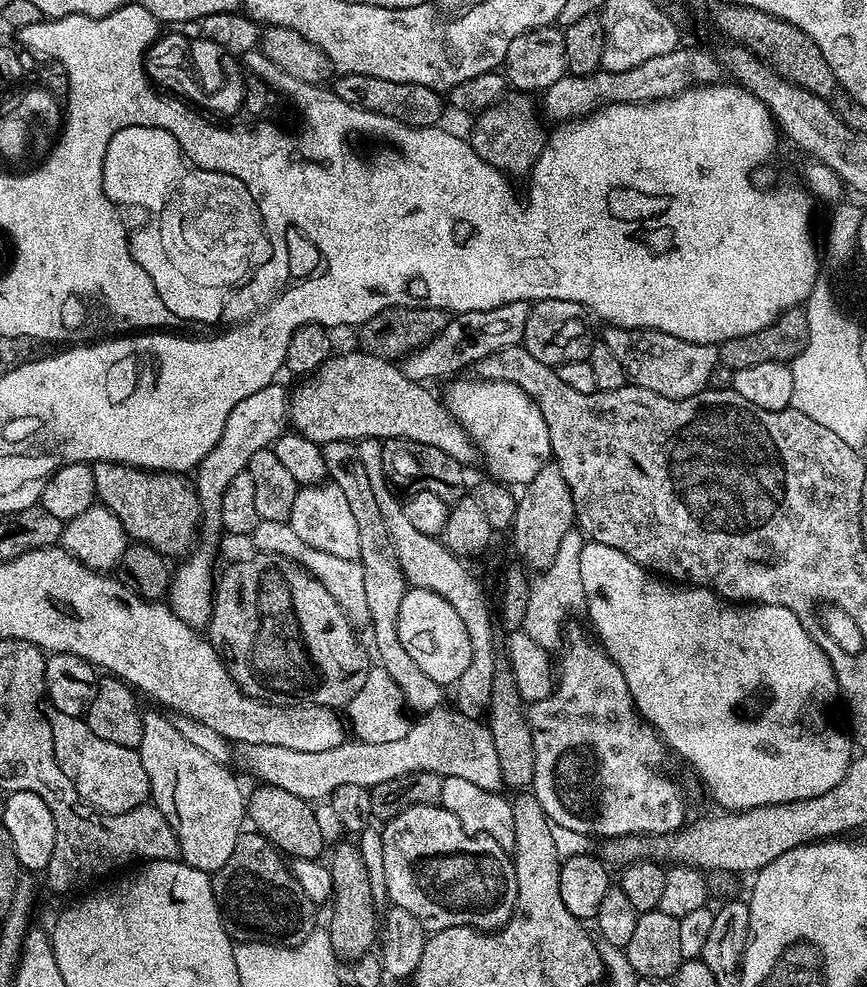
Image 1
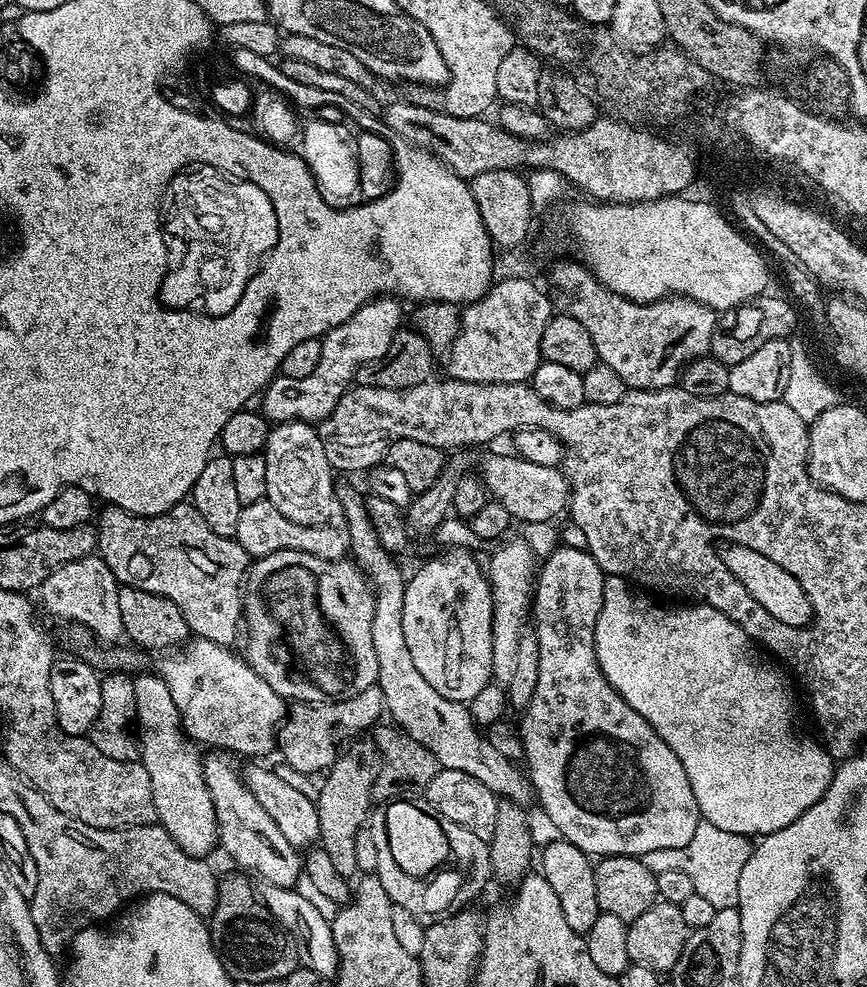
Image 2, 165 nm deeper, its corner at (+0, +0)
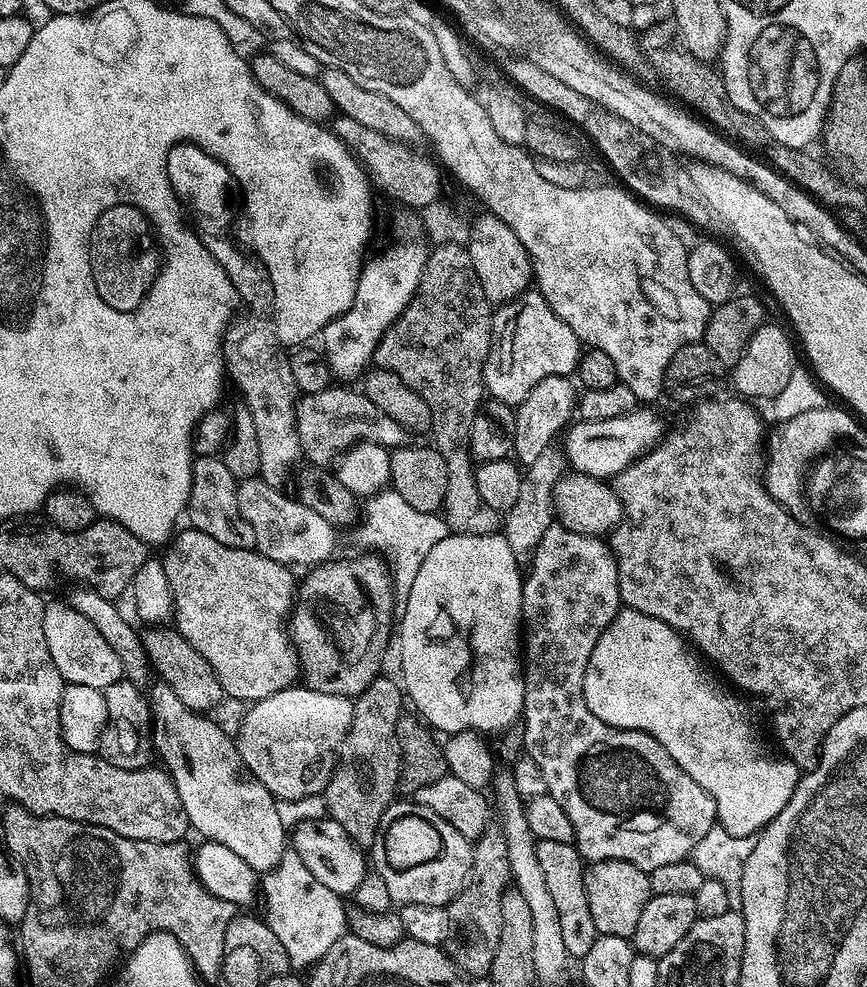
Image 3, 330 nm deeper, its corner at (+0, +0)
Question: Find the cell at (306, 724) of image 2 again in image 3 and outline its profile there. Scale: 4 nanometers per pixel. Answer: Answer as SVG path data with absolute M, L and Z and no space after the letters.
M293 686L278 690L278 694L270 694L270 698L255 701L249 708L252 709L241 718L240 729L234 732L234 739L241 760L254 778L280 802L304 800L307 796L319 797L336 769L340 743L352 725L353 701L347 696L322 694L307 686Z

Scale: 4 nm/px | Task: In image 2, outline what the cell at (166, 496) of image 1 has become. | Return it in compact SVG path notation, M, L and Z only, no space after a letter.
M191 502L175 504L160 516L136 516L119 504L108 504L98 512L98 548L117 581L124 586L139 586L150 594L170 598L186 618L189 633L215 644L232 646L242 632L242 585L250 567L246 550L231 536L214 534L206 526L206 518L198 514Z

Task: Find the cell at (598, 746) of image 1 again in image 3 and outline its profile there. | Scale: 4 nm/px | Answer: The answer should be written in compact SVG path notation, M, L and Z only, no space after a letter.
M556 522L546 530L546 534L543 534L542 540L538 542L535 551L530 556L530 562L532 562L532 569L529 572L527 570L523 577L524 710L522 719L525 724L525 749L527 755L532 756L534 762L538 762L538 766L542 766L542 778L546 778L546 786L548 787L547 795L553 796L558 802L558 806L562 806L562 810L566 810L566 818L570 818L570 826L574 826L574 834L576 835L574 843L585 861L625 860L634 866L638 866L643 872L649 873L658 870L658 866L667 866L669 862L689 859L695 847L698 846L702 838L706 837L706 832L717 823L716 807L710 798L710 794L706 794L706 790L702 790L702 786L698 786L698 782L694 782L694 778L690 778L690 774L686 774L686 770L682 770L682 766L678 766L678 762L674 762L674 758L670 758L670 754L666 754L664 747L653 736L638 730L626 730L625 728L610 726L606 722L602 722L602 718L590 714L590 706L586 706L584 671L590 662L590 654L594 654L594 646L598 642L598 638L622 607L620 591L618 590L618 570L615 560L610 555L609 545L601 537L574 534L574 530L566 530L560 523Z

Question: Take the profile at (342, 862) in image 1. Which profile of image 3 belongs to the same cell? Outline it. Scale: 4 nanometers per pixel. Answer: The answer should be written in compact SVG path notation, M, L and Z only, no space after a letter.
M387 674L377 676L366 690L354 700L352 725L340 743L336 769L328 779L322 801L328 807L327 815L346 830L346 834L361 850L371 849L377 843L378 822L382 814L394 803L400 770L400 743L395 726L406 708L406 696L401 685Z

